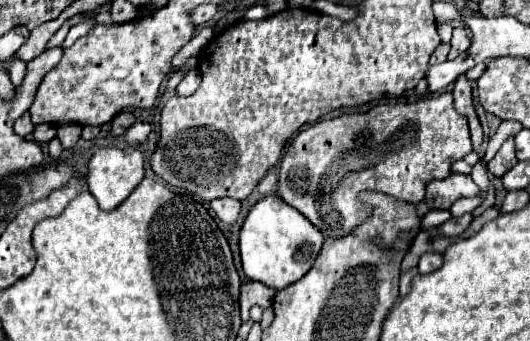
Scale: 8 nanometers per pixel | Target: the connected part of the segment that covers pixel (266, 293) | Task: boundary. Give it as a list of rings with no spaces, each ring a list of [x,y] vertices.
[[[248,281],[242,285],[242,293],[240,293],[240,313],[242,313],[242,321],[246,321],[250,315],[250,307],[252,305],[260,305],[260,307],[270,307],[272,305],[272,299],[274,299],[276,291],[274,289],[268,289],[266,285],[262,283],[254,283],[254,281]]]

